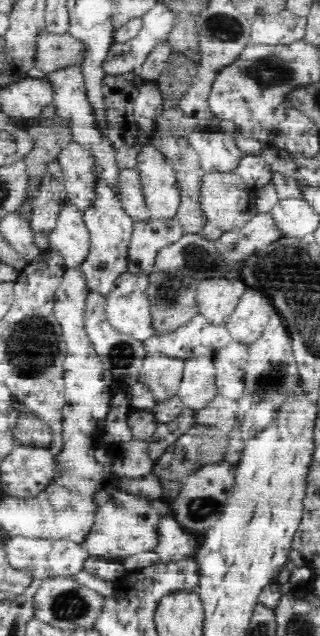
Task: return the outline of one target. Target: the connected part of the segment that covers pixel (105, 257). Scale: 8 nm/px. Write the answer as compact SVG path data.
M97 156L95 160L95 181L93 193L86 208L81 210L83 223L89 232L89 247L86 258L77 266L85 276L85 283L89 291L100 292L106 296L113 286L114 279L126 271L126 249L133 229L133 220L127 215L121 200L106 179L104 169Z

